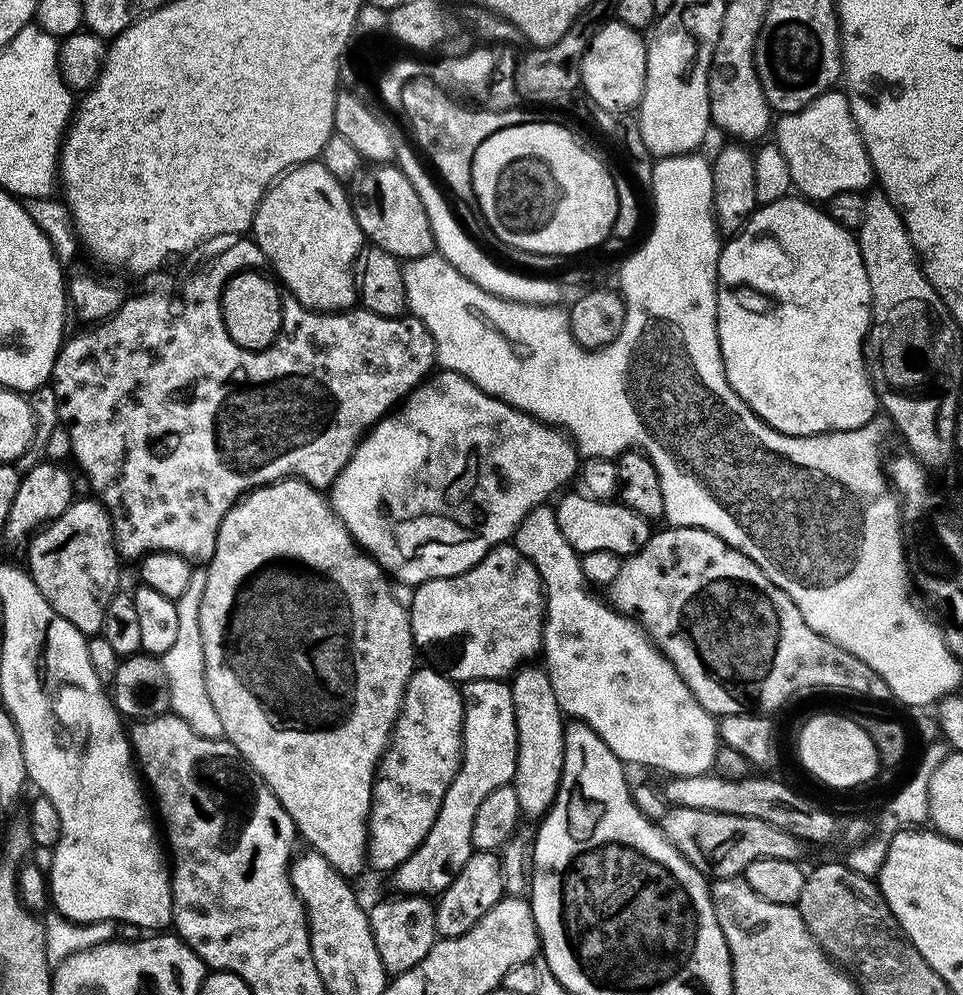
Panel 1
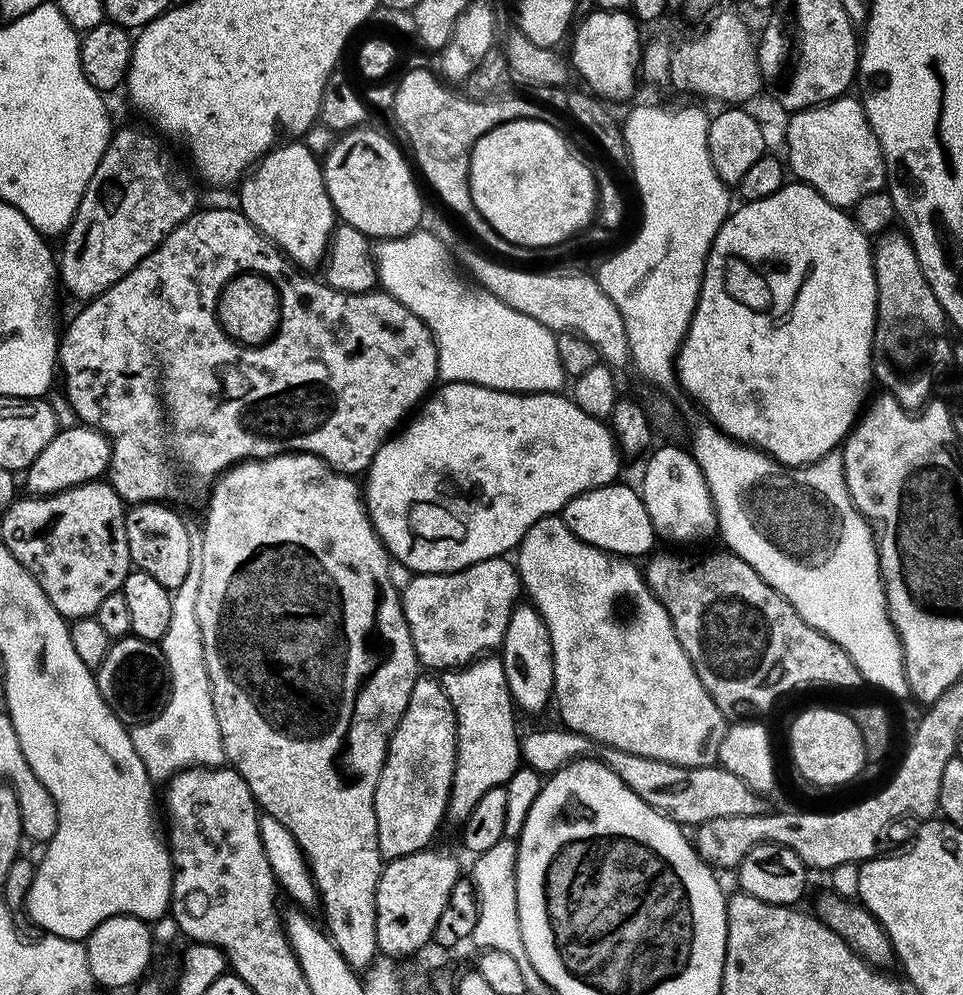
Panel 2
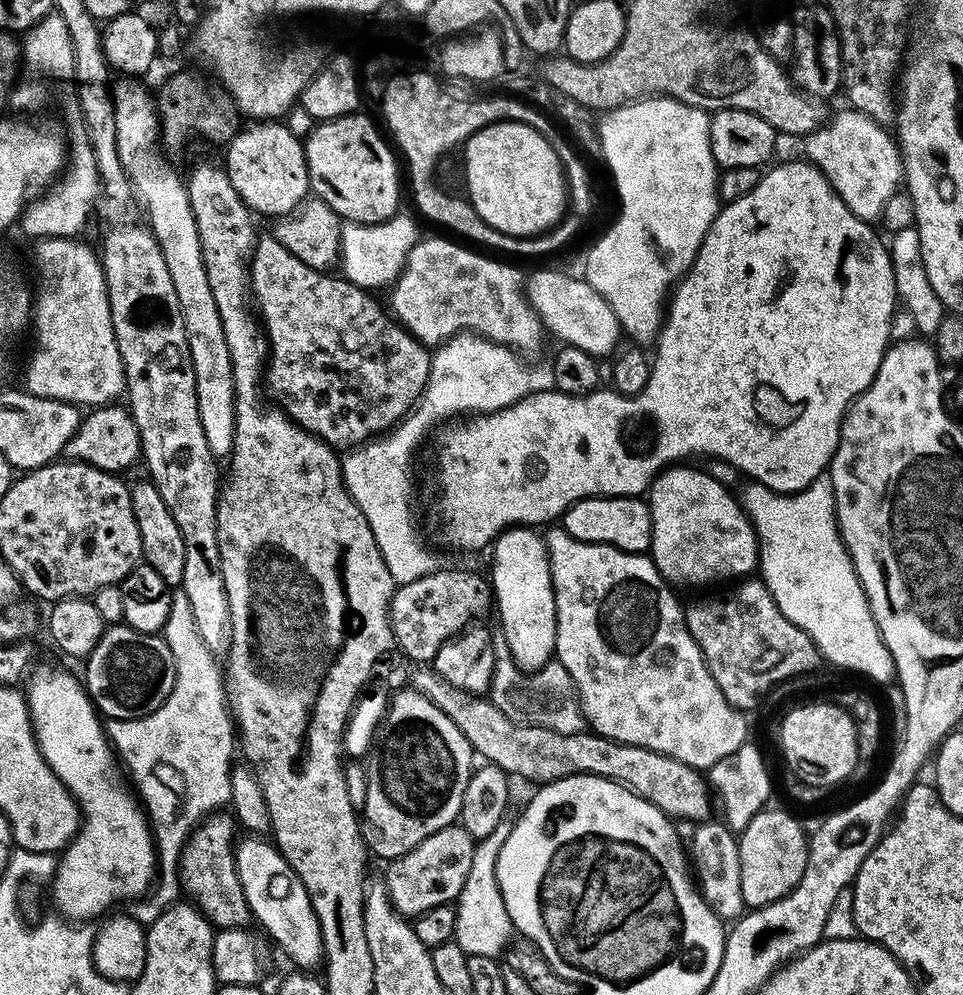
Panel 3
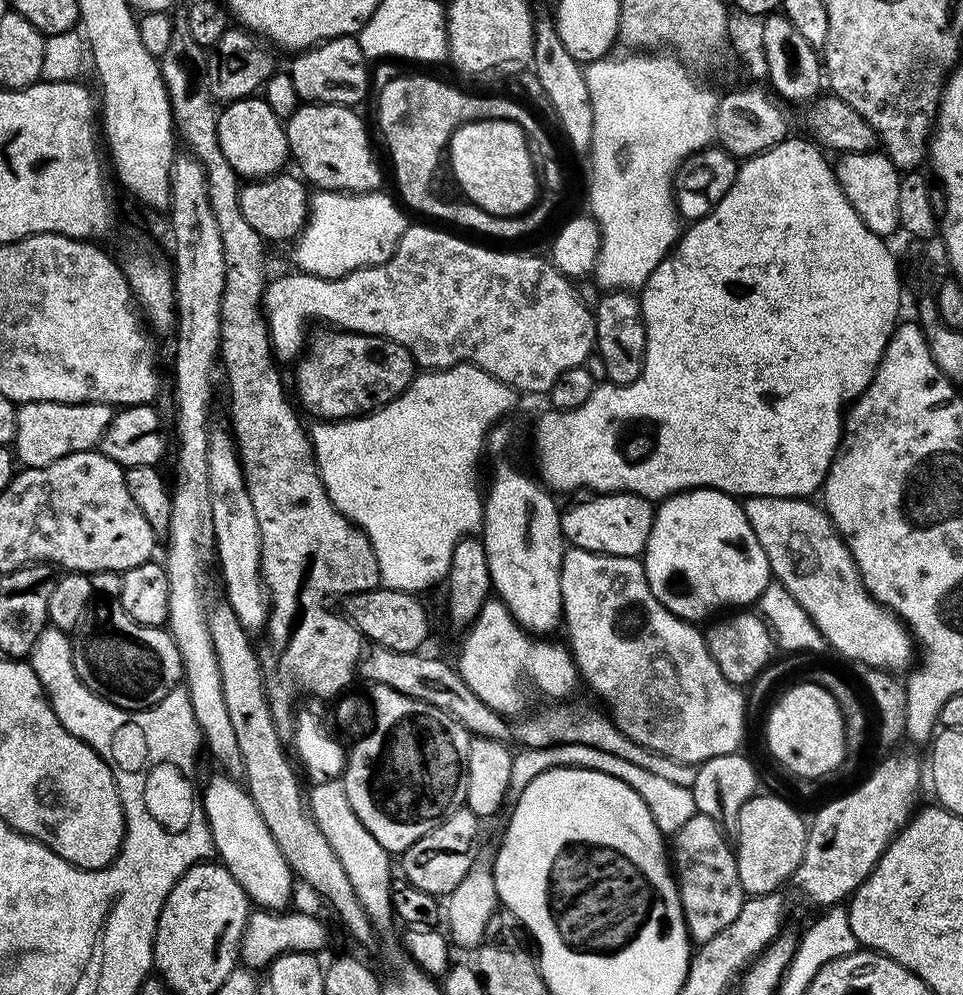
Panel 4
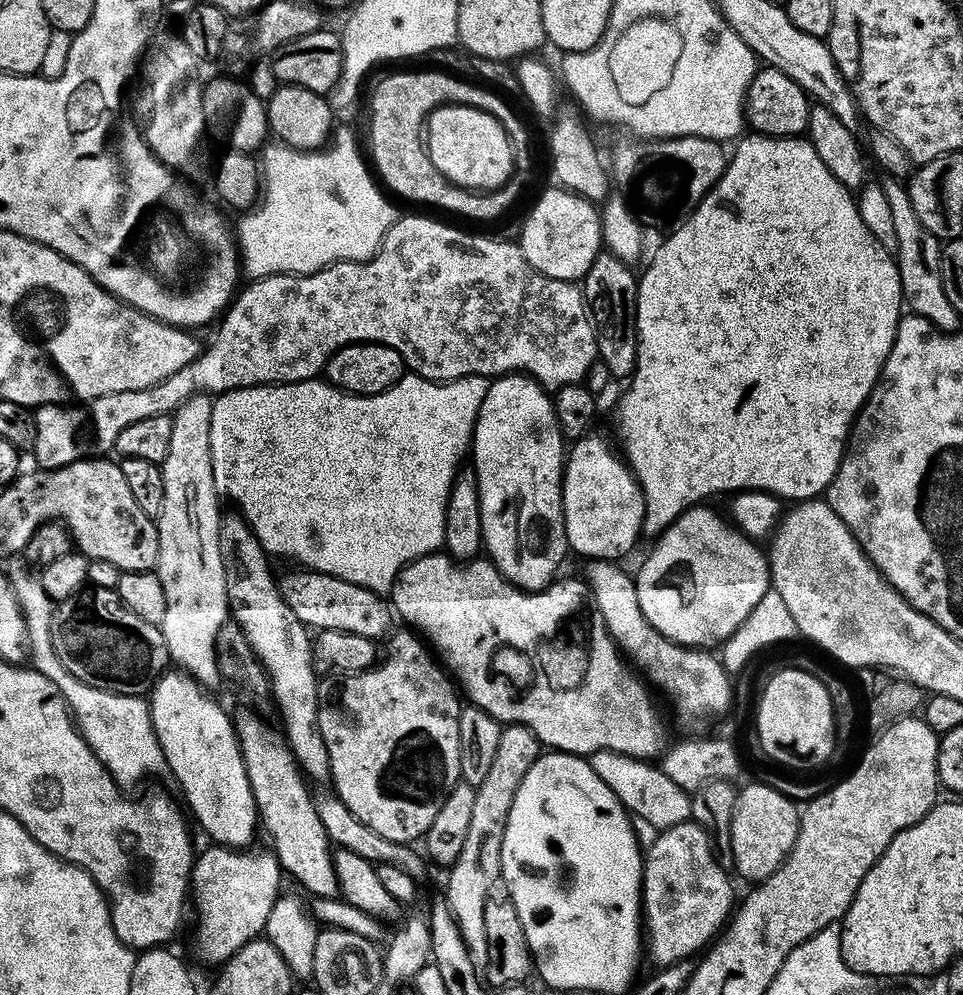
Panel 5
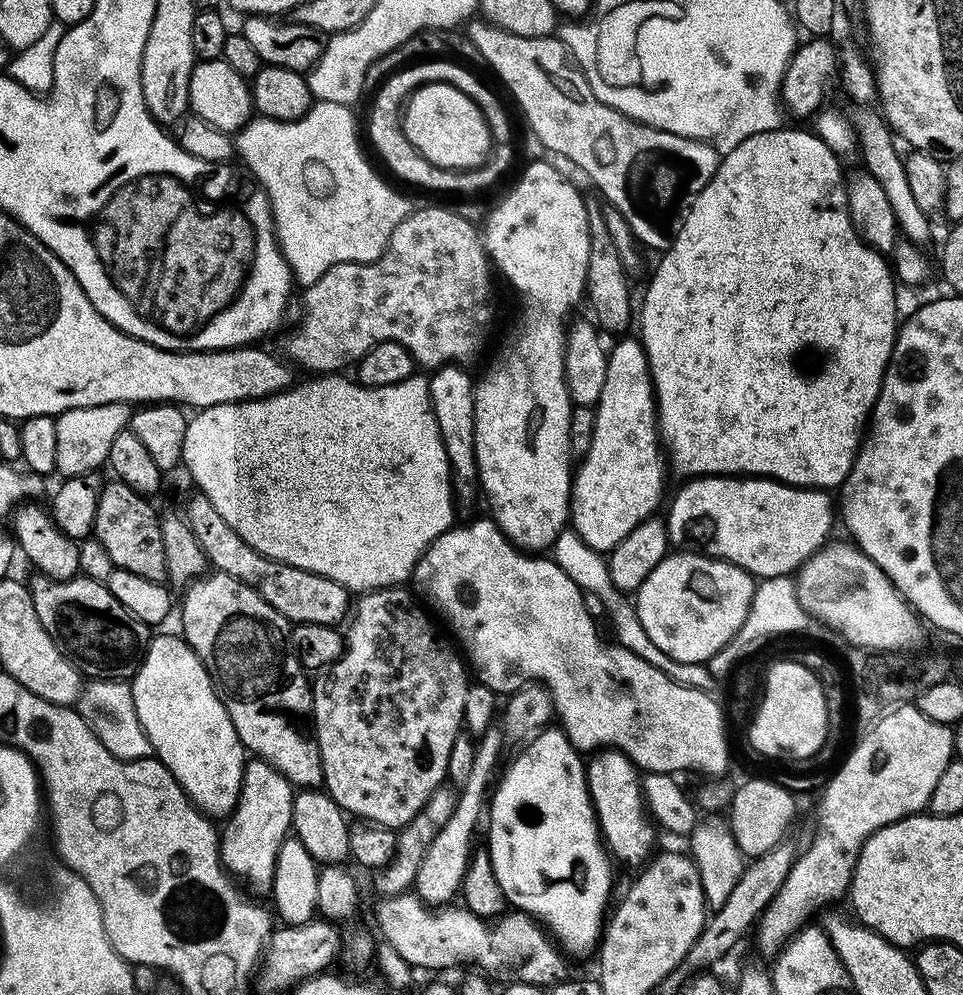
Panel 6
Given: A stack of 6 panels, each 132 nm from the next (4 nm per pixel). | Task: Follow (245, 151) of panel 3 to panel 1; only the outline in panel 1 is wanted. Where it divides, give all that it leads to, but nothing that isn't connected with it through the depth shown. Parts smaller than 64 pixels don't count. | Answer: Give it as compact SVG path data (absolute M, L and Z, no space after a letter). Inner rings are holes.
M319 162L297 164L264 193L252 219L251 239L266 254L273 273L281 285L299 304L316 312L342 312L357 303L357 264L366 247L364 231L354 218L350 192L347 187Z

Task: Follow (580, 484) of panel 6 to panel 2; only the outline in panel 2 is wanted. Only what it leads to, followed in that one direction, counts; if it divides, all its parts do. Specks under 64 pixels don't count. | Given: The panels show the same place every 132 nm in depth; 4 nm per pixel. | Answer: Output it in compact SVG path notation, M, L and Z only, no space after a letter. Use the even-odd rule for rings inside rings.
M613 482L601 488L578 494L565 506L562 519L582 542L600 548L613 557L647 557L658 543L656 531L650 522L650 514L646 514L646 506L639 491L633 485L631 488L628 484L620 483Z

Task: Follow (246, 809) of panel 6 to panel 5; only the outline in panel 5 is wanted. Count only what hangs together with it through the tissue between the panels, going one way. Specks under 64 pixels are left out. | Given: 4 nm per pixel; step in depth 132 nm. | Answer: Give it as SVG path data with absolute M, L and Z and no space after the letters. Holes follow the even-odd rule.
M211 846L204 853L195 857L192 865L192 882L190 885L190 900L194 905L194 912L196 908L196 952L208 964L216 964L215 966L223 965L225 960L230 959L234 954L238 954L238 950L242 950L242 946L246 946L246 942L257 939L263 933L266 926L266 918L270 918L270 910L274 906L274 902L282 894L280 888L280 876L282 877L282 869L279 860L271 851L252 852L253 850L237 850L227 846Z

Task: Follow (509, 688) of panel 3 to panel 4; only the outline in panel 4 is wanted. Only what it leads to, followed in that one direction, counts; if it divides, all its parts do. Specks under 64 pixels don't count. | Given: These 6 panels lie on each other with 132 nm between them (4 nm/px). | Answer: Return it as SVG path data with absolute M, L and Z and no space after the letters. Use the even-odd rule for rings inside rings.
M552 704L526 720L521 719L517 728L514 728L514 738L523 747L540 748L550 747L552 745L586 745L603 750L606 754L617 755L618 758L625 759L626 762L636 763L637 766L651 771L655 775L661 776L670 782L675 782L678 786L686 786L691 788L696 777L697 767L693 764L678 763L678 761L666 758L656 751L650 750L648 747L642 746L640 743L634 742L633 739L626 738L621 731L617 730L617 726L613 723L611 717L605 713L601 714L594 710L588 710L582 706L570 706L571 704Z

